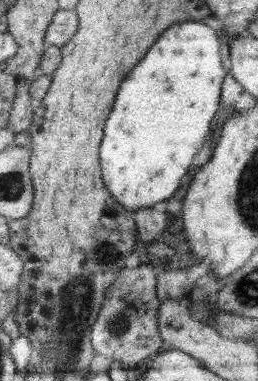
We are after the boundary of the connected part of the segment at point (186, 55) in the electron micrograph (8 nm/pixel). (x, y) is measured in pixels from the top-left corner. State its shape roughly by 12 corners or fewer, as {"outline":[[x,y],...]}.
{"outline":[[166,28],[99,146],[126,210],[166,204],[220,104],[219,37]]}

